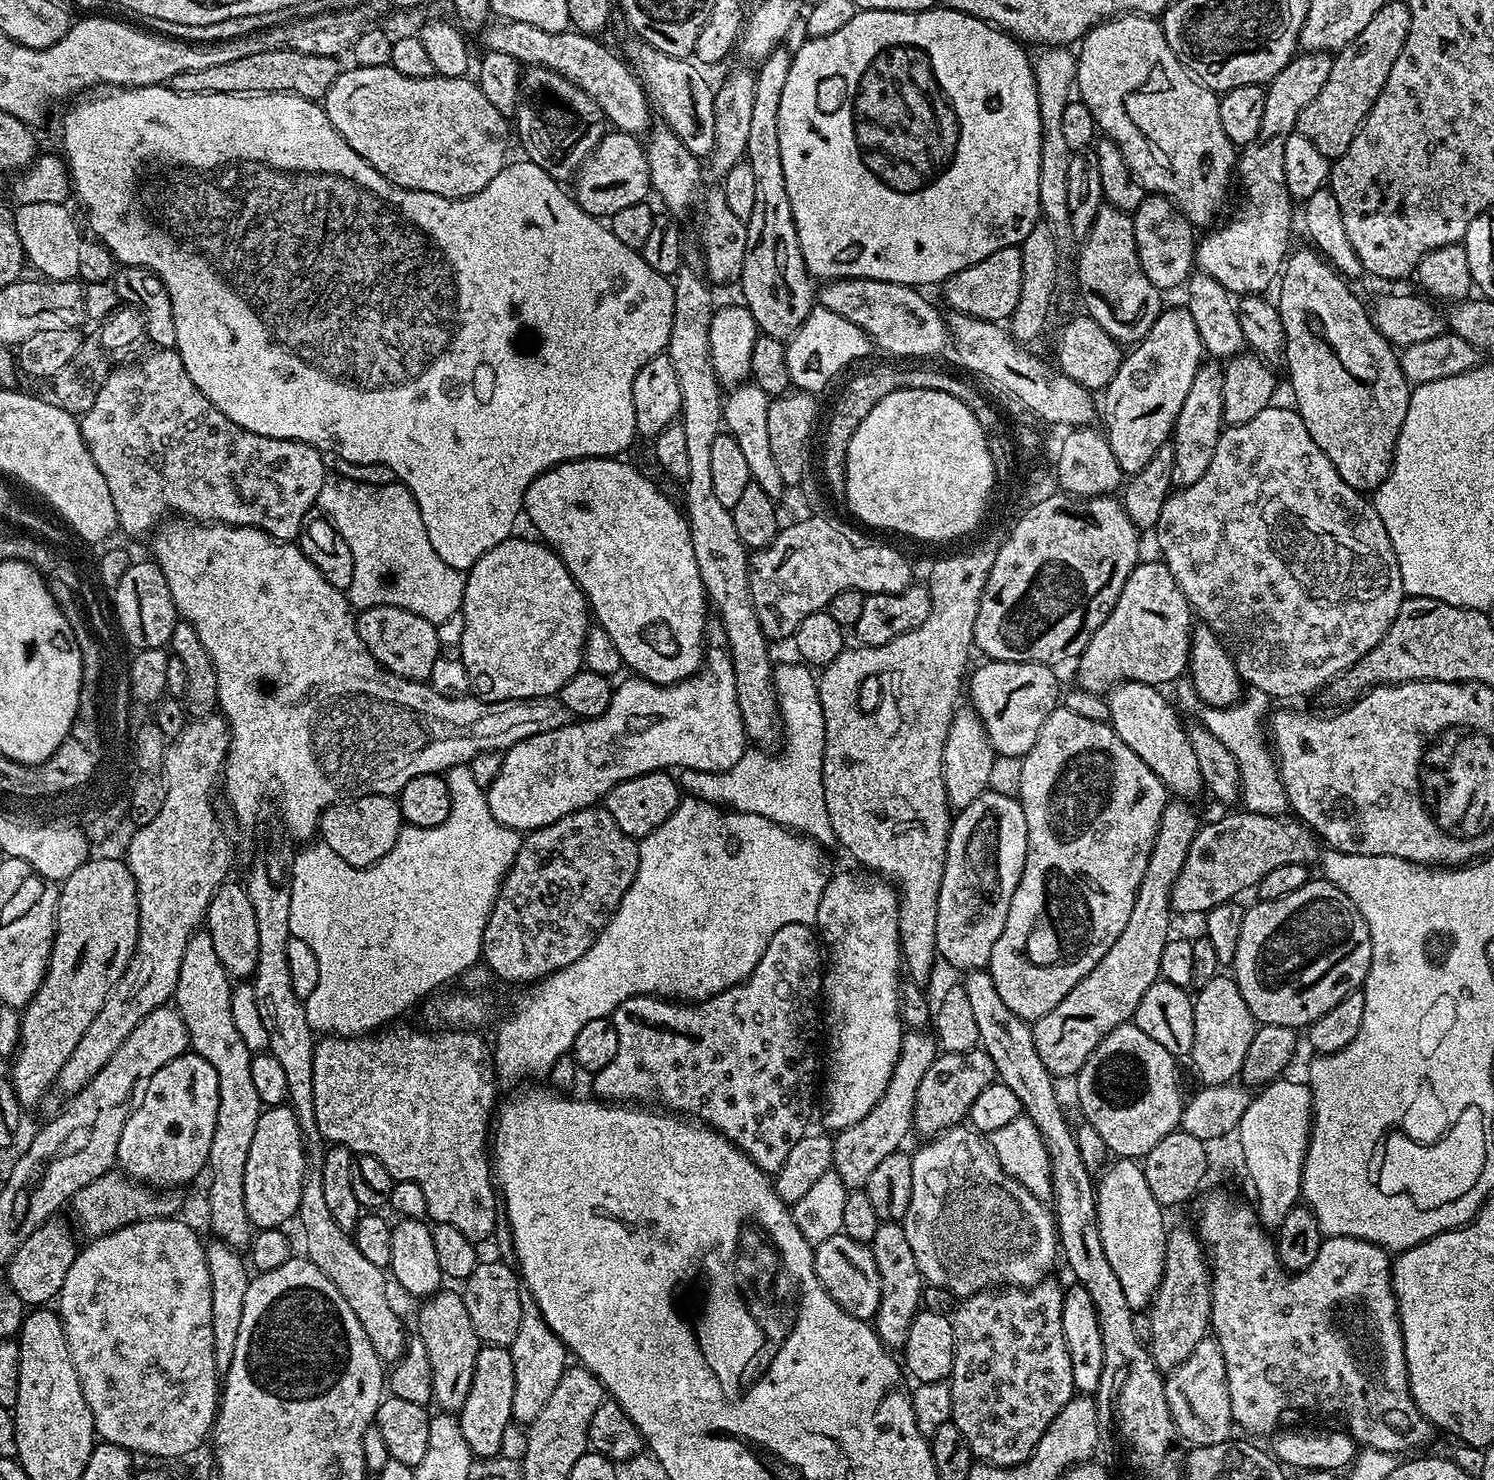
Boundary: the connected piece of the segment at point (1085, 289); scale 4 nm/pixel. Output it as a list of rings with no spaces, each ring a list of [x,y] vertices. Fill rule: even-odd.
[[[1100,208],[1098,218],[1094,218],[1094,226],[1083,237],[1082,244],[1080,257],[1076,260],[1076,280],[1084,299],[1083,311],[1121,346],[1139,344],[1161,314],[1162,292],[1146,274],[1142,274],[1132,216],[1117,208]]]

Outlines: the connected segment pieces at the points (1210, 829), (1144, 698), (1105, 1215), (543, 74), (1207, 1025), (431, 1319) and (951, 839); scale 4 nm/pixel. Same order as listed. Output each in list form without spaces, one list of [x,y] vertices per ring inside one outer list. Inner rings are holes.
[[[1247,810],[1232,812],[1213,824],[1201,823],[1190,854],[1182,866],[1182,874],[1172,887],[1173,913],[1200,912],[1206,914],[1214,906],[1237,899],[1247,890],[1255,889],[1270,870],[1293,864],[1315,865],[1322,856],[1322,844],[1315,832],[1299,819],[1284,819]]]
[[[1126,680],[1116,685],[1107,693],[1108,716],[1112,728],[1158,774],[1158,778],[1164,783],[1169,793],[1180,798],[1193,798],[1199,792],[1205,791],[1202,782],[1202,770],[1198,770],[1198,758],[1194,749],[1190,747],[1187,727],[1182,723],[1181,713],[1174,707],[1173,701],[1163,696],[1161,689],[1155,684],[1143,684]],[[1173,708],[1173,709],[1172,709]]]
[[[1113,1159],[1104,1171],[1099,1173],[1096,1184],[1096,1209],[1102,1250],[1106,1250],[1106,1259],[1110,1261],[1110,1267],[1114,1269],[1114,1275],[1118,1277],[1118,1282],[1126,1293],[1126,1302],[1130,1302],[1133,1310],[1147,1309],[1162,1282],[1162,1274],[1166,1266],[1166,1242],[1170,1228],[1169,1225],[1164,1225],[1165,1209],[1158,1202],[1158,1198],[1154,1198],[1146,1182],[1143,1167],[1135,1159]]]
[[[529,67],[520,78],[514,132],[520,135],[527,159],[542,166],[557,182],[565,182],[575,177],[582,162],[598,146],[606,134],[606,124],[598,102],[590,94],[554,70]]]
[[[1218,974],[1198,989],[1192,1006],[1194,1010],[1194,1046],[1190,1061],[1200,1075],[1200,1084],[1211,1086],[1235,1081],[1240,1074],[1240,1067],[1246,1058],[1246,1050],[1253,1040],[1258,1021],[1252,1017],[1238,990],[1235,979],[1228,974]]]
[[[437,1290],[423,1301],[420,1313],[416,1316],[418,1335],[422,1342],[426,1342],[426,1354],[430,1354],[430,1372],[432,1374],[432,1398],[435,1407],[441,1413],[459,1413],[461,1406],[466,1402],[466,1394],[470,1394],[470,1382],[474,1382],[474,1362],[478,1362],[478,1354],[482,1347],[474,1325],[470,1320],[469,1311],[463,1304],[463,1298],[459,1291],[444,1292]]]
[[[991,790],[982,793],[970,806],[955,813],[948,835],[946,866],[942,874],[942,886],[938,894],[938,930],[936,950],[941,961],[963,970],[984,970],[990,962],[990,950],[1006,926],[1006,914],[1010,914],[1010,900],[1018,890],[1024,863],[1028,857],[1028,831],[1026,814],[1016,796],[998,794]]]

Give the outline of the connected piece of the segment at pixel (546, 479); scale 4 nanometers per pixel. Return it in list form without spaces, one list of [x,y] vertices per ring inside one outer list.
[[[588,456],[584,460],[567,460],[556,467],[540,473],[530,482],[530,486],[524,495],[523,515],[537,528],[539,539],[547,544],[561,562],[570,570],[574,582],[584,592],[588,600],[588,606],[595,623],[606,634],[610,634],[610,642],[618,646],[623,667],[629,668],[629,673],[635,674],[639,679],[649,680],[655,684],[677,684],[686,678],[690,678],[705,663],[706,660],[706,629],[710,619],[710,601],[708,593],[704,590],[702,574],[698,574],[698,562],[694,562],[694,546],[692,535],[688,529],[688,517],[676,504],[660,492],[660,488],[648,476],[643,476],[632,464],[623,464],[623,459],[609,458],[606,456]]]

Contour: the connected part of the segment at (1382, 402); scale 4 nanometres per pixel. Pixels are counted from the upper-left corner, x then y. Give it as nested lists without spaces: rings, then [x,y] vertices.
[[[1307,247],[1308,248],[1300,248],[1297,252],[1295,249],[1295,251],[1285,259],[1283,269],[1278,277],[1278,289],[1280,288],[1278,311],[1282,318],[1282,330],[1284,331],[1285,343],[1282,360],[1283,363],[1288,363],[1288,380],[1292,383],[1293,394],[1296,395],[1294,407],[1298,415],[1302,418],[1306,430],[1310,430],[1310,438],[1314,438],[1314,442],[1318,442],[1318,450],[1322,450],[1322,454],[1326,454],[1326,458],[1330,458],[1330,462],[1334,466],[1334,470],[1338,470],[1342,482],[1346,482],[1346,486],[1350,486],[1358,493],[1372,494],[1375,493],[1384,479],[1392,472],[1392,459],[1396,453],[1396,439],[1402,430],[1402,422],[1406,422],[1406,410],[1410,406],[1410,398],[1412,397],[1410,385],[1407,378],[1402,374],[1397,349],[1372,324],[1369,309],[1366,306],[1364,309],[1363,302],[1348,289],[1349,281],[1341,276],[1340,273],[1316,251],[1315,247]]]

